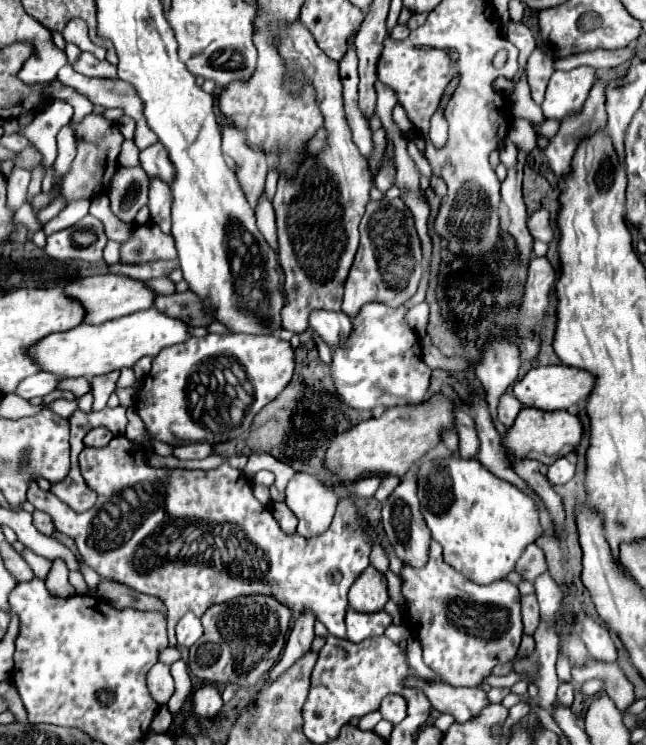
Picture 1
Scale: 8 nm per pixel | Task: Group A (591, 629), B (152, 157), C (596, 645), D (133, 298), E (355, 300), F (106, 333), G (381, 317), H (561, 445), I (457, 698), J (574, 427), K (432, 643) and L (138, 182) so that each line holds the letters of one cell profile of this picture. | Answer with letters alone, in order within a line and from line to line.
A C
B
D
E
F
G
H J
I
K
L

